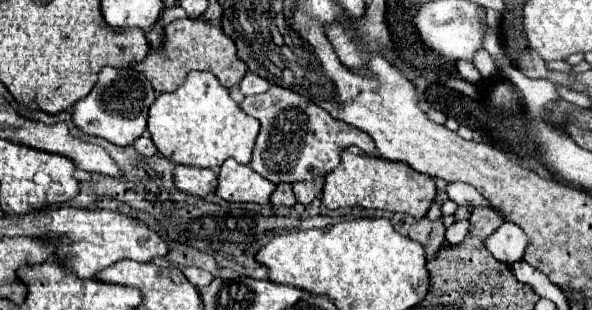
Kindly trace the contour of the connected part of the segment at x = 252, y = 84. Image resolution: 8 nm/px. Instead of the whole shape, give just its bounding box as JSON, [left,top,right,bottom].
[239,71,271,95]

